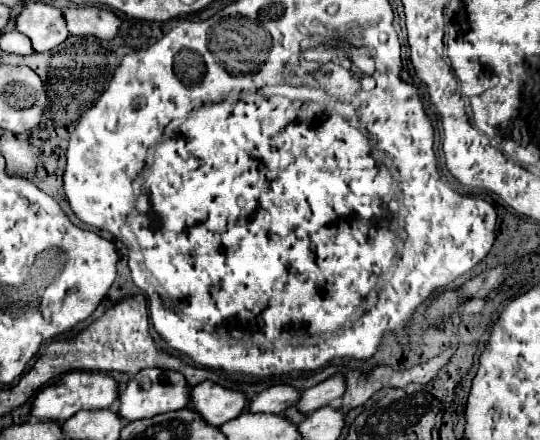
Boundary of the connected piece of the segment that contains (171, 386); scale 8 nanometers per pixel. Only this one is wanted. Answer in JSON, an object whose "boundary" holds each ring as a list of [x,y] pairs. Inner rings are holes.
{"boundary":[[[158,367],[142,369],[134,377],[130,377],[124,391],[120,389],[116,413],[124,423],[132,423],[132,421],[148,419],[148,417],[154,417],[160,413],[184,409],[184,405],[188,405],[188,395],[190,395],[190,389],[186,385],[186,379],[180,377],[178,371],[166,371],[166,369],[158,369]]]}

